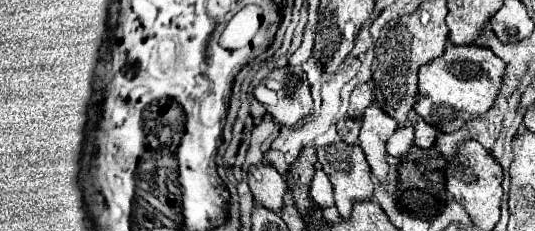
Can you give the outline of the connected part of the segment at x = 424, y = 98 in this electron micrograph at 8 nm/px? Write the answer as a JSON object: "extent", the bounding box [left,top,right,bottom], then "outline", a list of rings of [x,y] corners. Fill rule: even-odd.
{"extent":[413,45,507,133],"outline":[[[479,45],[449,47],[429,65],[419,69],[419,99],[413,107],[439,133],[453,133],[473,119],[485,117],[493,107],[501,87],[507,65],[489,49]]]}

